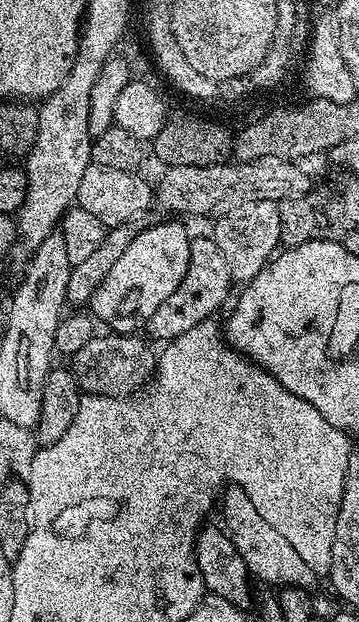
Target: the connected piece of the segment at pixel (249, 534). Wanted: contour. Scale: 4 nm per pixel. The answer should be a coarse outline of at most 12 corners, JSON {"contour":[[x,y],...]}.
{"contour":[[242,487],[219,499],[223,530],[254,580],[313,589],[319,576]]}

